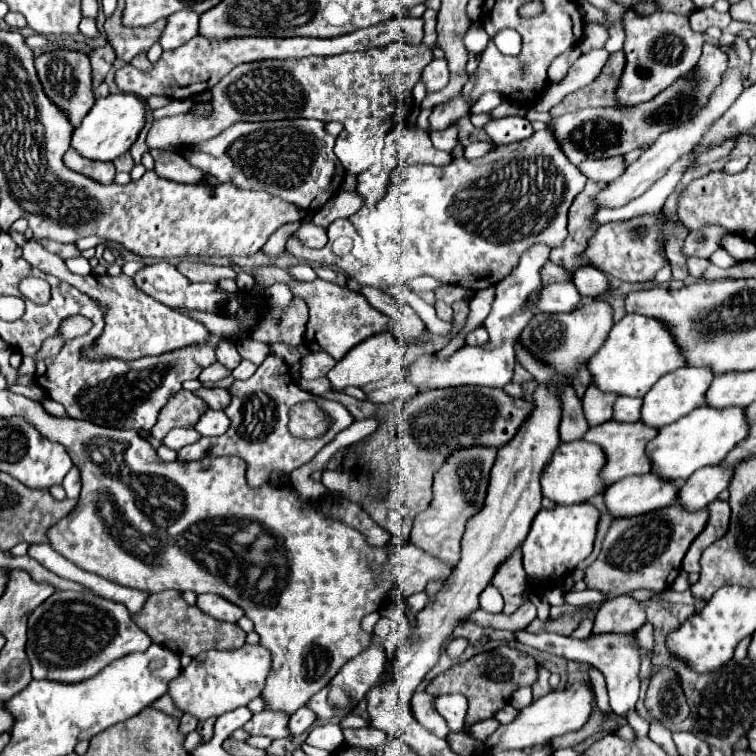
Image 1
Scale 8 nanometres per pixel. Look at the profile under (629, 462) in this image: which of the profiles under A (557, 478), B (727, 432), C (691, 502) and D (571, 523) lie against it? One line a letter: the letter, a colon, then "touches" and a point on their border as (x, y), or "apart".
A: touches (603, 459)
B: touches (646, 453)
C: apart
D: apart

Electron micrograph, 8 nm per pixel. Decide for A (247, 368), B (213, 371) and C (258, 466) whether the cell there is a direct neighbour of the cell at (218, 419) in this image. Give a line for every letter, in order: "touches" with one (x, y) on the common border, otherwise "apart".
A: apart
B: apart
C: touches (226, 429)

